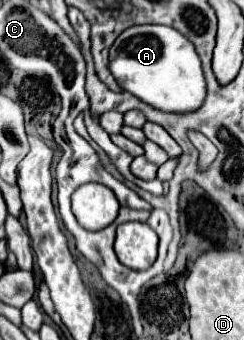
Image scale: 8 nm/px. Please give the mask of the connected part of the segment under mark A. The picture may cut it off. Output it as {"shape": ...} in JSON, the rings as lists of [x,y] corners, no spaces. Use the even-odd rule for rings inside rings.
{"shape":[[[146,24],[122,32],[110,52],[110,70],[122,90],[160,112],[188,114],[198,110],[206,98],[206,82],[194,44],[170,26]]]}

